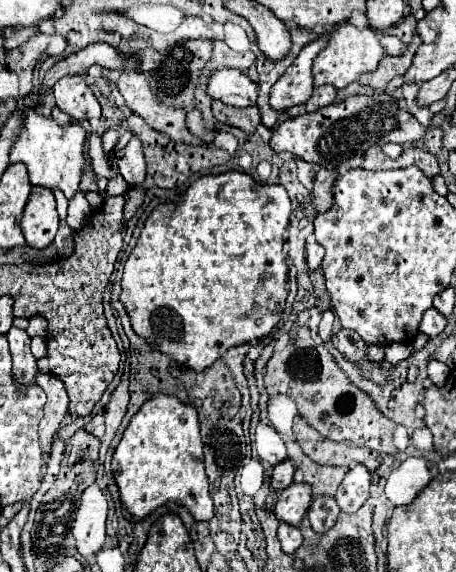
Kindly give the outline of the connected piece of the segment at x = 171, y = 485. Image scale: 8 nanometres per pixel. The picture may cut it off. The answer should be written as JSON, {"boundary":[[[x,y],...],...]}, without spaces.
{"boundary":[[[157,394],[141,406],[115,448],[111,470],[131,522],[141,522],[167,502],[185,506],[195,522],[209,522],[213,518],[215,510],[203,466],[197,412],[193,406],[181,404],[175,396]]]}

